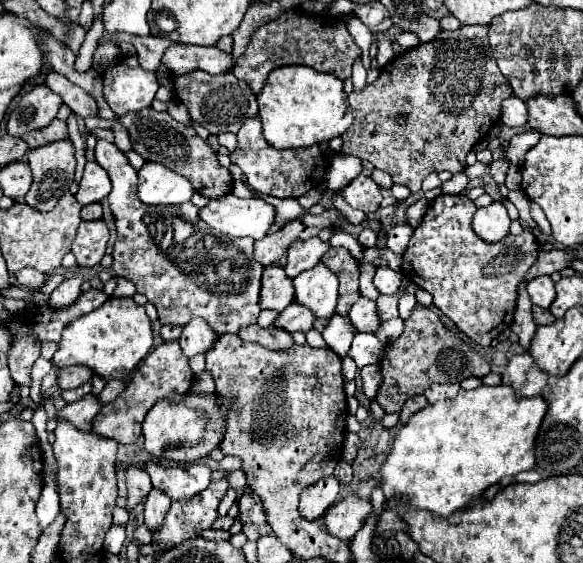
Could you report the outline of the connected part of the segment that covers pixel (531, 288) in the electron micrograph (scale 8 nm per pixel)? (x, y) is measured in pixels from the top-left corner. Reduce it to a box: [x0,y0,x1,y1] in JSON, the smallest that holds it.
[528,275,556,309]

